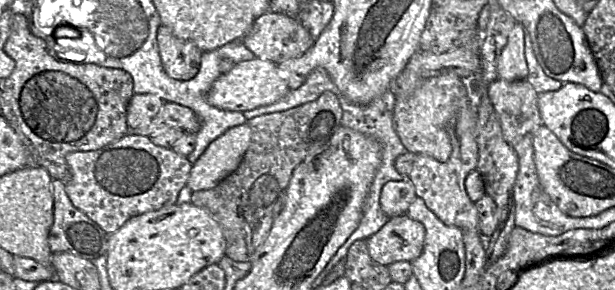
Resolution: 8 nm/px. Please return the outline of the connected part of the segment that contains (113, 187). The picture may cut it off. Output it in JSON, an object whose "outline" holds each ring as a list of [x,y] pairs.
{"outline":[[[130,132],[99,150],[70,152],[66,160],[71,169],[71,178],[65,186],[71,202],[108,234],[118,230],[135,215],[178,203],[178,195],[187,185],[192,168],[188,158],[174,149],[157,146],[150,137]]]}

